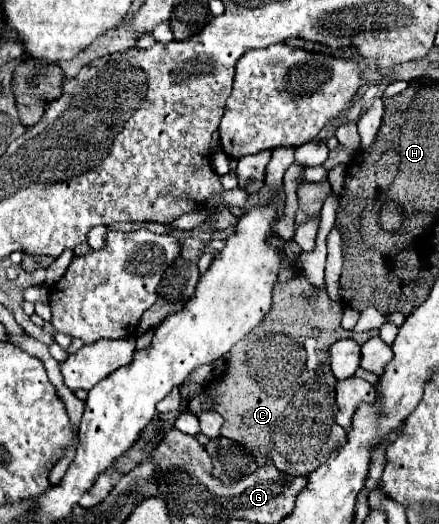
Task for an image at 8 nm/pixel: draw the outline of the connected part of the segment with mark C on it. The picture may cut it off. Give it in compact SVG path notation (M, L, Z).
M296 276L284 284L276 284L274 286L274 304L272 304L272 310L270 310L270 316L266 316L266 320L254 330L250 332L250 336L246 336L246 340L238 342L232 352L230 352L230 362L228 362L228 370L226 370L226 376L222 380L216 380L212 384L212 392L218 400L216 404L216 412L226 420L226 424L222 426L222 436L242 444L254 458L256 458L256 464L262 466L266 460L272 460L272 464L282 472L282 474L288 474L288 476L308 476L310 472L314 472L314 468L318 468L318 464L322 464L322 460L326 460L326 456L330 454L330 450L338 448L338 444L344 444L346 440L346 430L342 426L336 424L334 416L338 412L336 408L336 400L334 400L334 384L336 384L336 378L330 376L330 370L326 370L326 360L330 358L328 354L328 348L330 344L334 344L336 340L340 338L350 338L352 332L344 330L340 326L340 318L342 318L342 306L340 304L332 304L330 302L330 296L328 292L324 290L318 290L316 286L312 286L304 276Z

